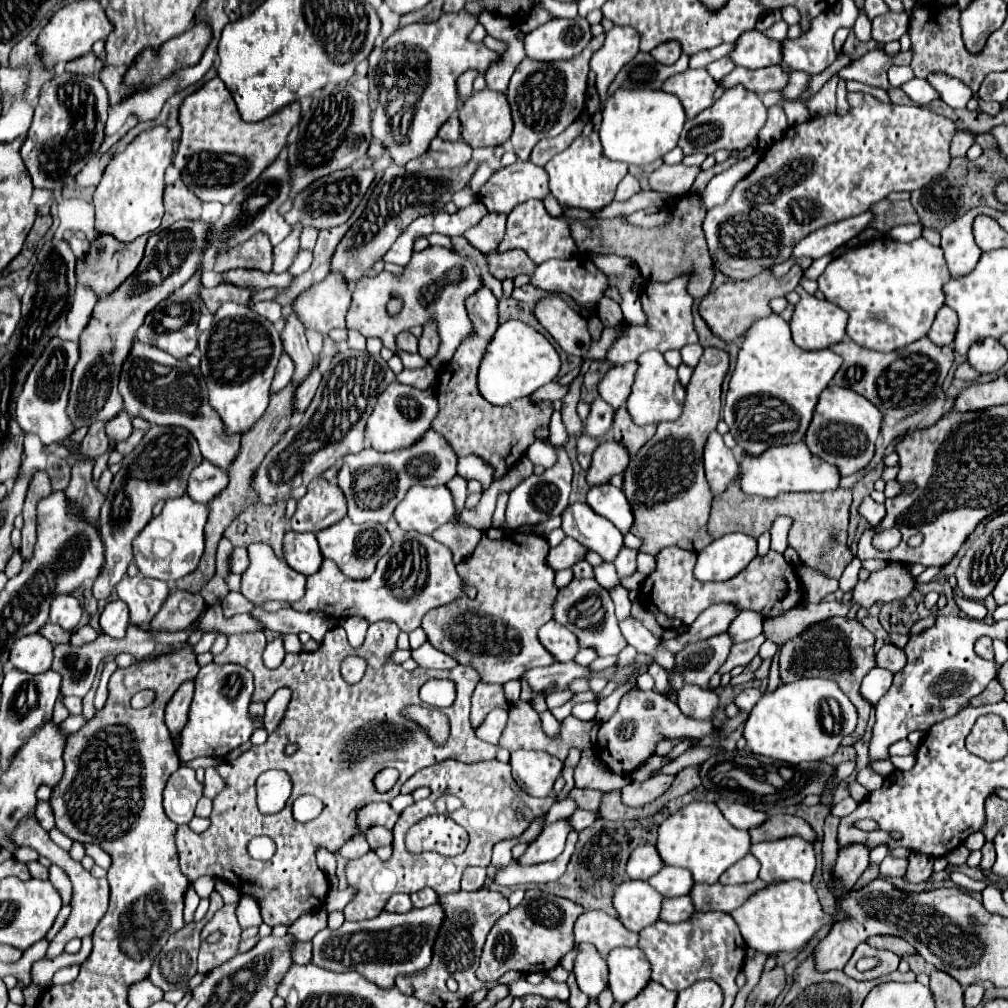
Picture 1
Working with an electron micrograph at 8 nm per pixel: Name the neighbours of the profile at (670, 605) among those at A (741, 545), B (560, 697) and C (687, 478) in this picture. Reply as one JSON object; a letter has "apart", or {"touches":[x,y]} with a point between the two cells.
{"A":{"touches":[718,580]},"B":"apart","C":{"touches":[676,546]}}

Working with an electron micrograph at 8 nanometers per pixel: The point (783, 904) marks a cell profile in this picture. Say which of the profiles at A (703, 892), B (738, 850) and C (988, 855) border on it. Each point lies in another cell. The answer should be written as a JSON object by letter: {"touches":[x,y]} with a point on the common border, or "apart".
{"A":{"touches":[749,897]},"B":"apart","C":"apart"}

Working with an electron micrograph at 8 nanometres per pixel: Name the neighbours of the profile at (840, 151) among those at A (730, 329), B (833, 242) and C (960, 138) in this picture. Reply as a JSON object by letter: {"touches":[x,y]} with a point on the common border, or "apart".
{"A":{"touches":[751,277]},"B":{"touches":[826,226]},"C":{"touches":[950,144]}}

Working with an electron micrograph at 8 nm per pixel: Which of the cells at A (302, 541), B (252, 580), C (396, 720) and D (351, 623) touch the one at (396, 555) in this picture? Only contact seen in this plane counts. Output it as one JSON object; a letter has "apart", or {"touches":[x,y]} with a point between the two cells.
{"A":{"touches":[317,569]},"B":{"touches":[304,591]},"C":{"touches":[389,622]},"D":{"touches":[355,616]}}

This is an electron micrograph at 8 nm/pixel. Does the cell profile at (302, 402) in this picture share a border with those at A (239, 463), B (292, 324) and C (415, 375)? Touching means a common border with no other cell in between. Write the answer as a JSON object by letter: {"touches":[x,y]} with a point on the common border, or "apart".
{"A":{"touches":[292,400]},"B":{"touches":[307,377]},"C":"apart"}

